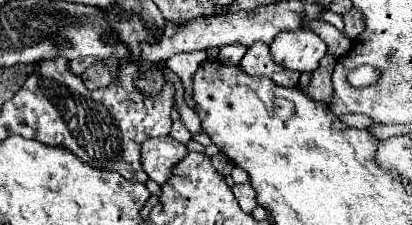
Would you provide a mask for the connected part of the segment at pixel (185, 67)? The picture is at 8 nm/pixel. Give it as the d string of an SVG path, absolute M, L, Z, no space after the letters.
M199 51L199 53L179 53L171 59L165 61L167 67L171 67L171 71L181 79L183 83L183 97L185 97L185 103L195 111L195 101L191 97L191 83L193 83L193 75L197 71L197 67L207 59L207 53L205 51Z

